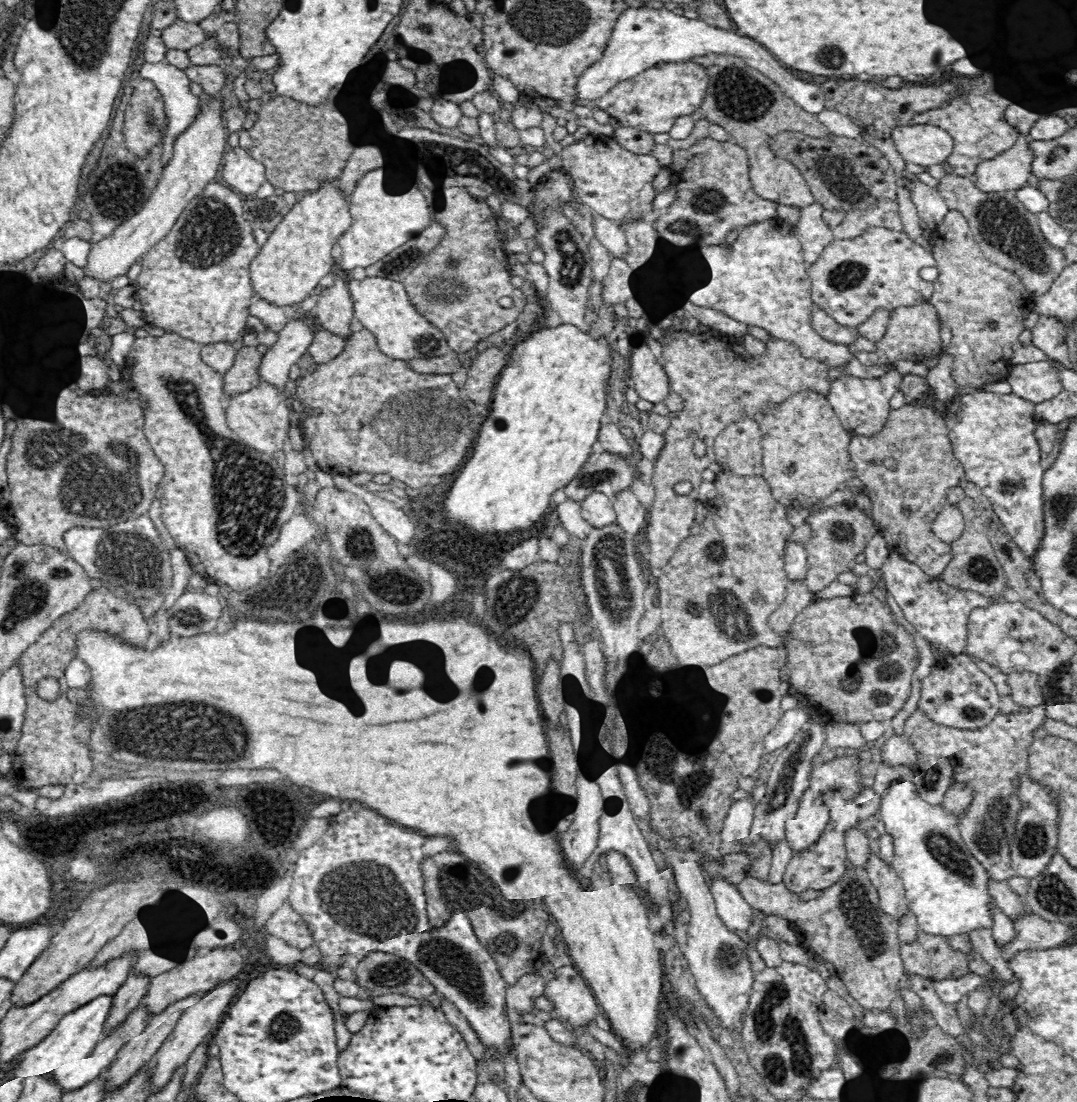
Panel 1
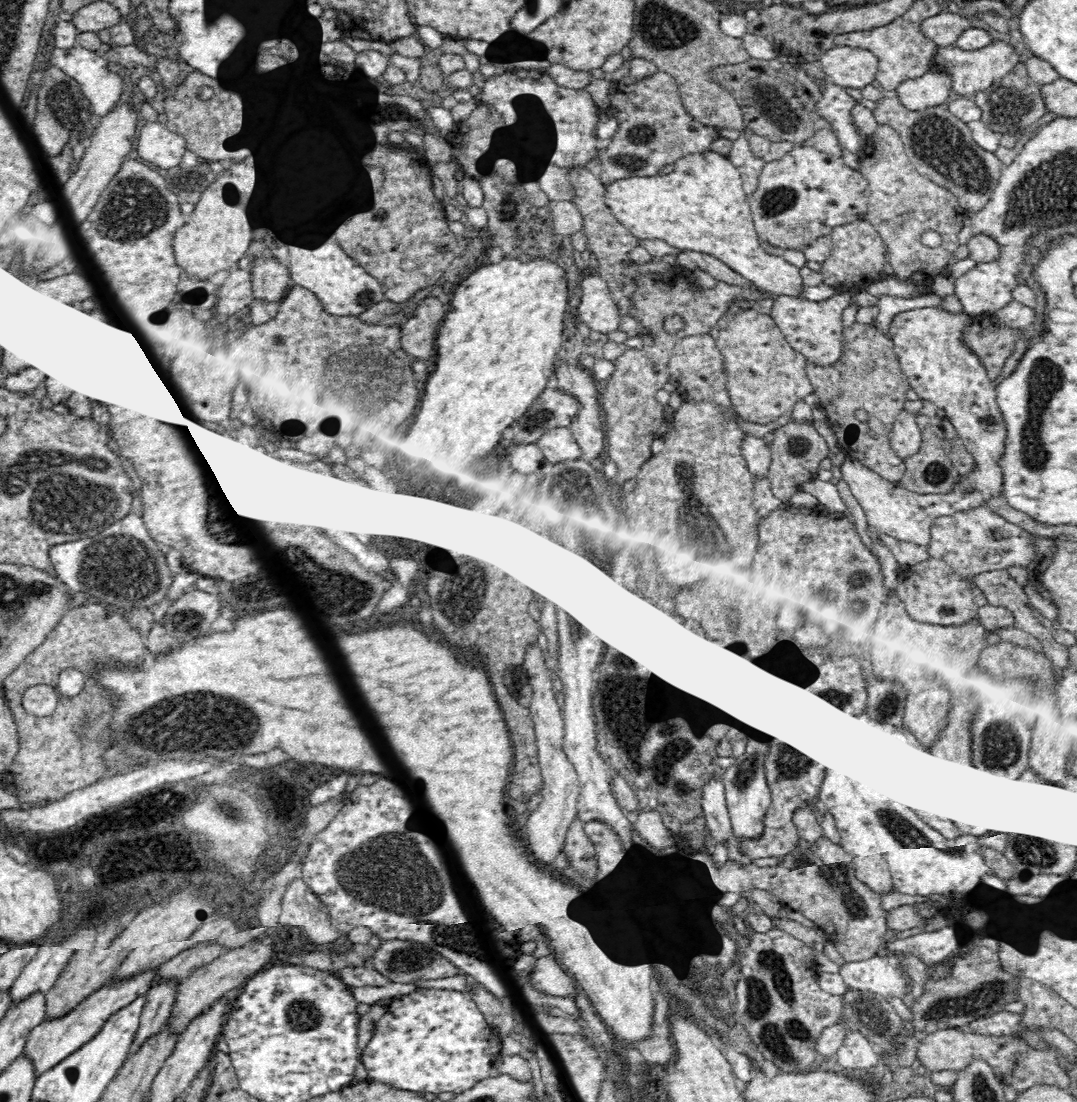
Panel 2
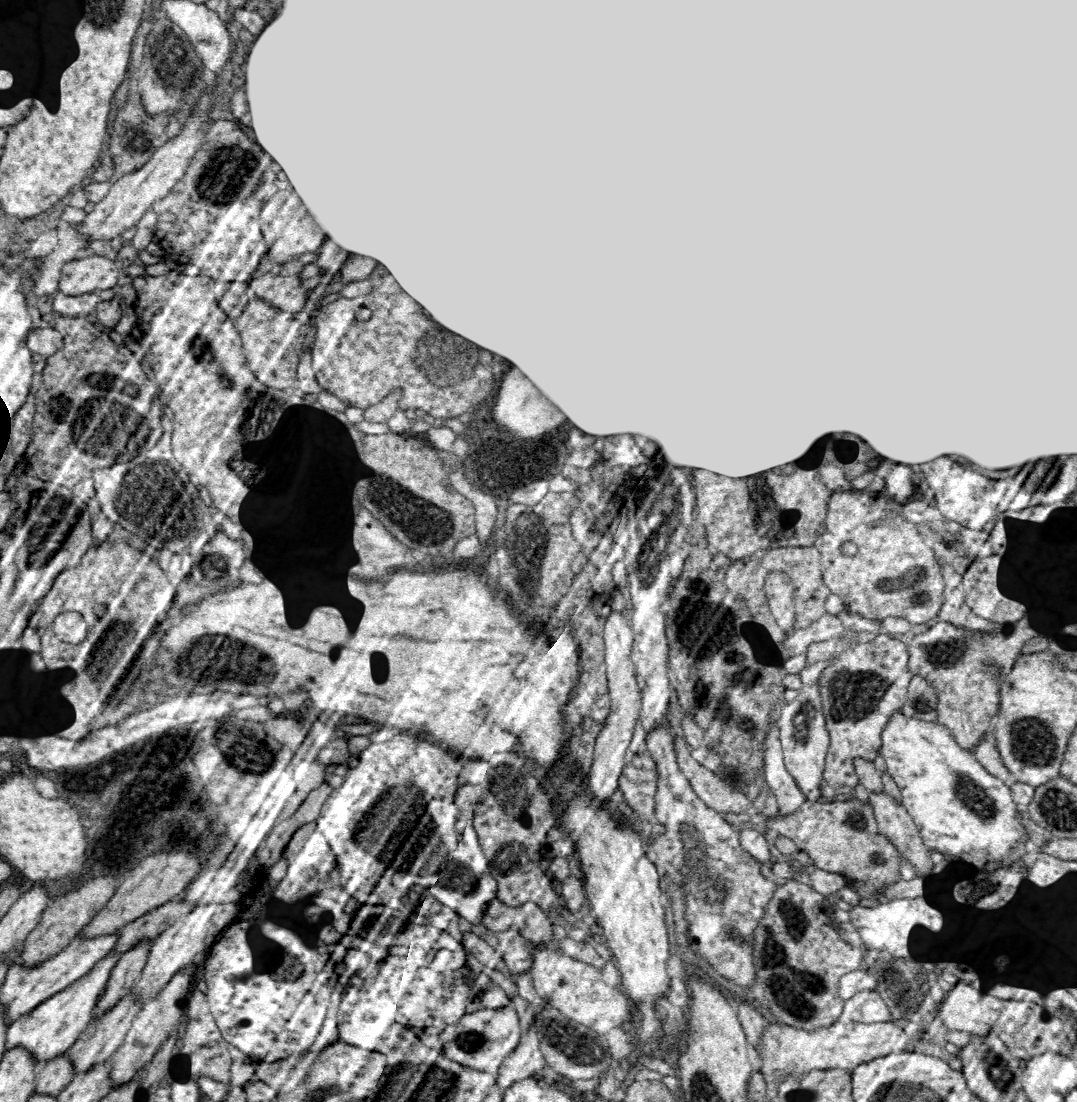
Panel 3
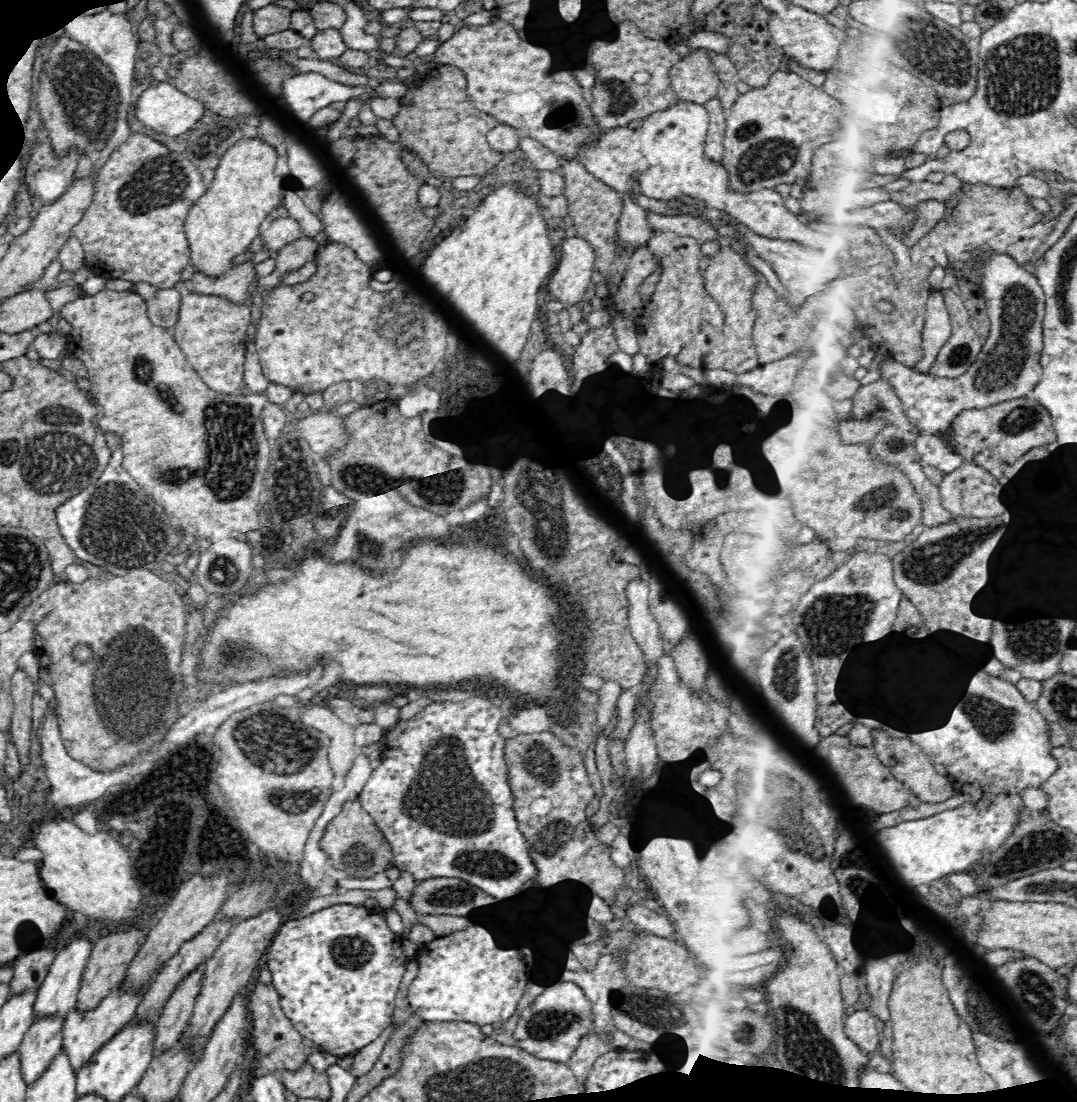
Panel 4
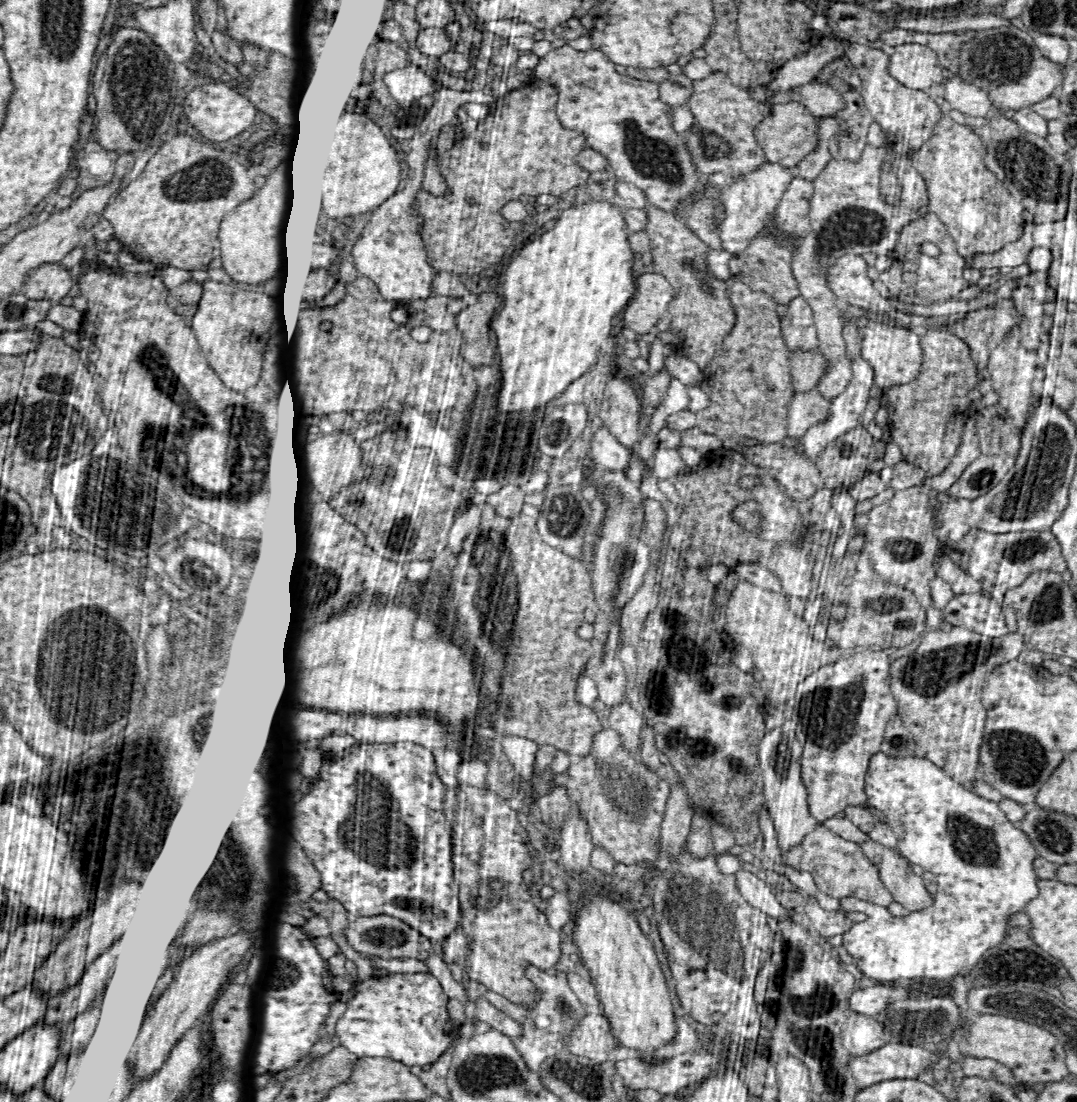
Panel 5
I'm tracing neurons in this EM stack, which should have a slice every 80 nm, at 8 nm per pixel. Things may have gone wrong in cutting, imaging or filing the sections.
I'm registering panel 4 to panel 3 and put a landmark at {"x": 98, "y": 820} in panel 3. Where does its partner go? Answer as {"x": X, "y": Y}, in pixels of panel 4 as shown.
{"x": 137, "y": 841}

